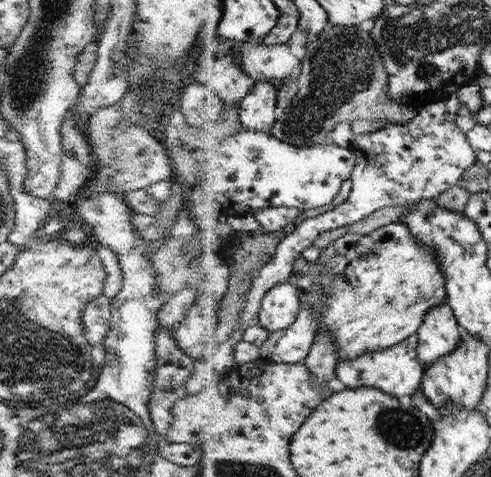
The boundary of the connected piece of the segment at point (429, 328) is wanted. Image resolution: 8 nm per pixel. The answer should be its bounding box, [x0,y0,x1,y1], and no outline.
[420,303,459,367]

